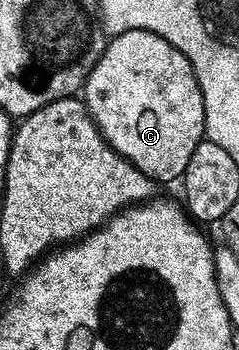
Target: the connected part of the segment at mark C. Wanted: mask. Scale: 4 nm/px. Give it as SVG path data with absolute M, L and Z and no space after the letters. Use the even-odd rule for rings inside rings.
M133 29L110 36L81 98L110 147L159 185L182 180L193 149L205 138L205 101L193 65L157 33Z

